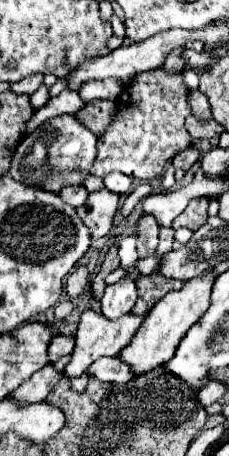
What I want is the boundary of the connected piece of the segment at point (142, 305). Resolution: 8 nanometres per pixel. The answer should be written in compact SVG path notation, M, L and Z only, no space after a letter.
M149 274L149 276L139 276L137 278L137 290L139 298L133 306L133 314L147 314L167 292L179 290L183 286L181 280L173 278L161 278L159 274Z

